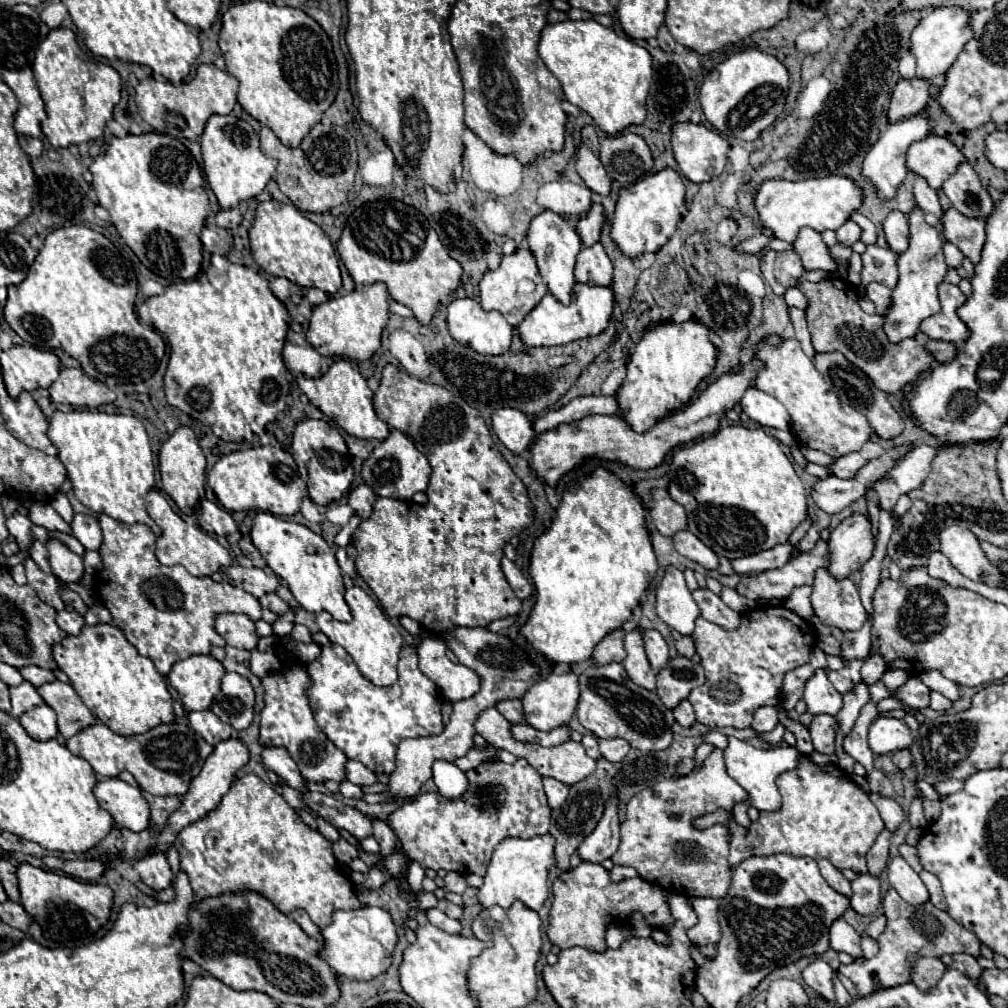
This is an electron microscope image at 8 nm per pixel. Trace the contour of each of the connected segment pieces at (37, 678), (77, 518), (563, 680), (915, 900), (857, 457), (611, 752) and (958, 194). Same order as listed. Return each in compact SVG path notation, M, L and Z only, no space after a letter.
M22 667L20 673L22 673L22 677L24 677L26 681L30 681L30 683L36 685L36 687L40 687L40 685L44 685L44 683L56 681L56 675L54 675L52 671L40 669L40 667Z
M76 513L72 519L72 535L86 547L86 549L94 549L98 551L100 543L102 543L102 529L96 517L92 515L84 515L84 513Z
M550 673L522 697L524 719L540 731L552 731L566 725L576 711L578 695L578 677L574 673Z
M902 855L890 859L888 881L898 891L898 895L910 905L922 905L928 901L928 889L918 877L918 873L904 861Z
M848 453L844 457L834 459L834 463L828 467L832 475L842 477L842 479L852 479L856 477L856 473L866 465L866 461L862 459L860 453Z
M618 737L616 739L600 739L598 745L600 745L602 759L606 759L606 761L622 761L630 749L628 741L618 739Z
M960 163L956 173L944 181L942 189L950 203L968 217L988 217L994 209L994 201L982 187L970 163Z

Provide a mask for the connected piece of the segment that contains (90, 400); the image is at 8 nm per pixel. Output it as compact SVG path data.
M62 369L60 377L48 387L48 393L54 403L90 409L116 399L116 395L102 381L88 377L82 369Z

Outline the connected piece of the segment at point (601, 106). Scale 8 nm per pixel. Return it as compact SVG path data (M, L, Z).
M566 19L560 23L548 23L542 29L538 53L560 81L566 99L586 111L604 133L616 135L628 125L640 125L646 119L652 57L632 39L620 37L614 29L592 19Z

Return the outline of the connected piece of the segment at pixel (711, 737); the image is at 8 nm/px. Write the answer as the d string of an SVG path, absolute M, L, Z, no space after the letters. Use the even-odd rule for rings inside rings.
M708 731L706 735L704 735L704 743L710 743L710 745L714 745L714 747L720 747L720 749L724 749L726 745L728 745L728 739L726 739L726 735L724 733L720 733L720 731Z

